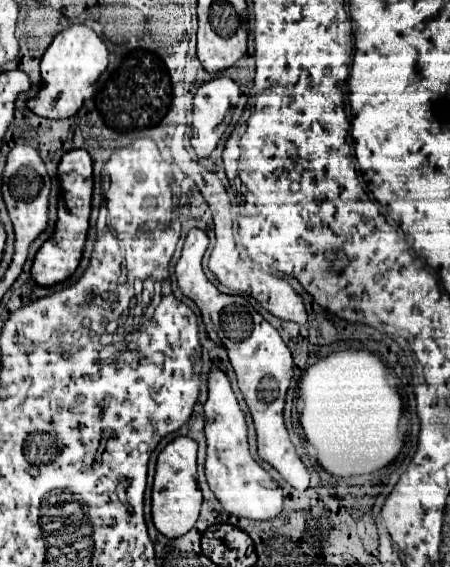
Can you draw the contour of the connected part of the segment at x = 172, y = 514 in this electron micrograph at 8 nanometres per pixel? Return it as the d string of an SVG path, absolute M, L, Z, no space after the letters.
M176 437L158 455L156 477L152 487L152 521L166 537L180 537L188 533L200 513L202 491L196 483L196 451L198 443L190 437Z

